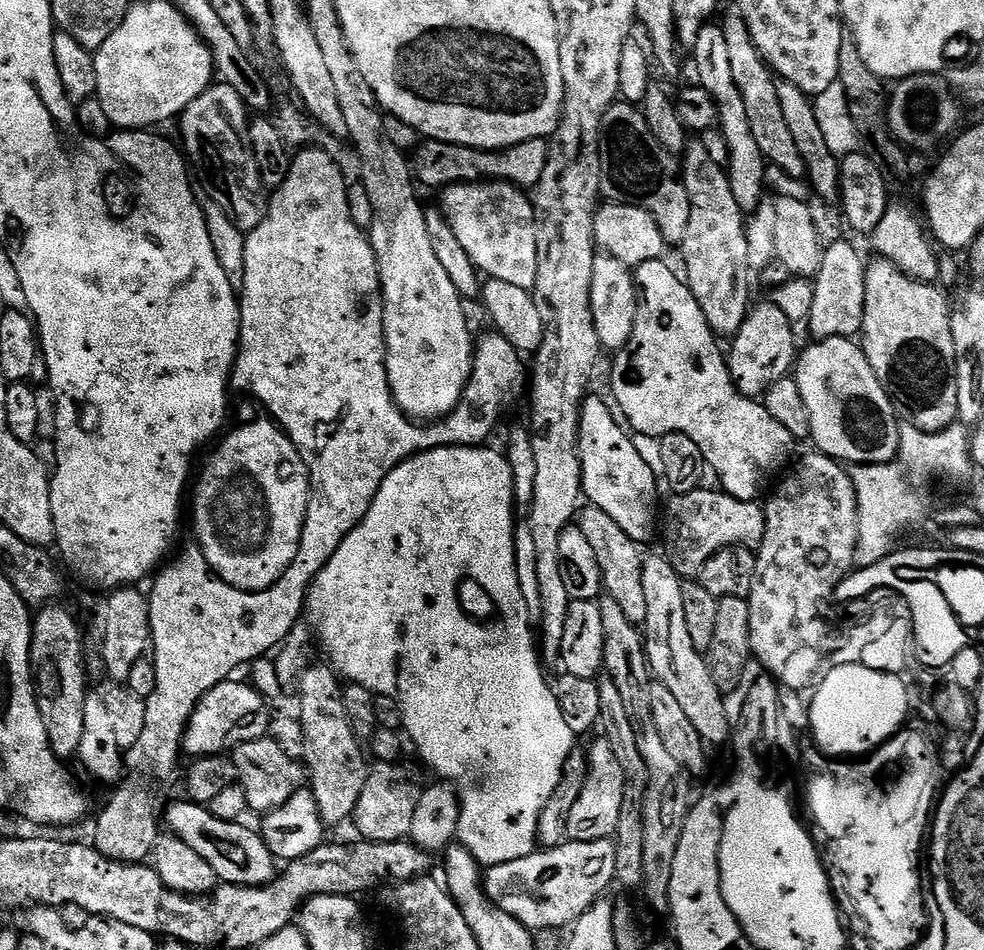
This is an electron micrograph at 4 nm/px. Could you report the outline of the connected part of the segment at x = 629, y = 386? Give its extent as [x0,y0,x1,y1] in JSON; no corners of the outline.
[612,259,793,501]

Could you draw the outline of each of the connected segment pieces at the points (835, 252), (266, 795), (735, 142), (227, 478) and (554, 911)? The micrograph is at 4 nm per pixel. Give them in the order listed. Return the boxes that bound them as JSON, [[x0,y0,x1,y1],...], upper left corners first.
[[806,244,866,340],[230,735,306,814],[690,22,766,210],[182,419,310,592],[482,839,616,930]]

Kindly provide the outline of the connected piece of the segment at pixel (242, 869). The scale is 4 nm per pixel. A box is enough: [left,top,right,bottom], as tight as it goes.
[162,798,278,886]

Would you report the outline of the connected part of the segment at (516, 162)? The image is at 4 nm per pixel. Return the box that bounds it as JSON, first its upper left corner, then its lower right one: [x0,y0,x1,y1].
[414,138,549,190]

